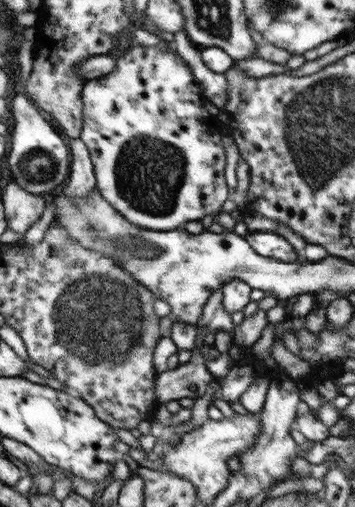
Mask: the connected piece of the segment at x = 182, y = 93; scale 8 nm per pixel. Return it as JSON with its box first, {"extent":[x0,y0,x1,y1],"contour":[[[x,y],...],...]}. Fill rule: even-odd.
{"extent":[82,44,229,231],"contour":[[[161,44],[159,46],[137,45],[133,49],[126,49],[121,54],[117,54],[117,67],[109,75],[95,78],[87,82],[84,89],[86,124],[82,133],[82,138],[86,141],[94,159],[98,189],[107,198],[122,215],[129,219],[134,225],[142,229],[151,229],[151,231],[171,231],[175,227],[184,227],[191,221],[201,221],[207,215],[216,214],[221,211],[221,205],[227,201],[229,187],[225,183],[225,149],[221,139],[222,129],[225,125],[217,116],[211,115],[205,109],[205,99],[203,99],[203,90],[195,77],[191,75],[191,70],[177,53],[165,51]]]}

